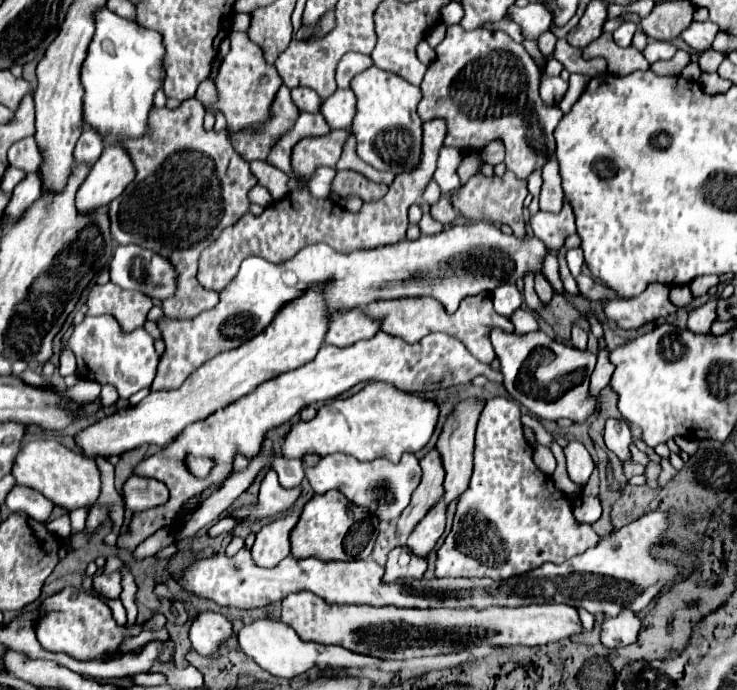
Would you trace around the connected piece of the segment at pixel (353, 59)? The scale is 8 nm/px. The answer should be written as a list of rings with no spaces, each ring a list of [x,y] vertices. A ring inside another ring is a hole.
[[[346,53],[336,69],[336,83],[340,89],[350,89],[350,81],[354,79],[354,75],[362,73],[364,69],[368,69],[372,65],[372,59],[368,55],[360,55],[360,53]]]

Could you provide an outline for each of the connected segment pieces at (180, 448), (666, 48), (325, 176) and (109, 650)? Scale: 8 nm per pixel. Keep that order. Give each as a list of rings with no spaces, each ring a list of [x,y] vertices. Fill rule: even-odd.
[[[378,331],[368,341],[358,341],[344,349],[334,345],[324,345],[314,361],[262,383],[252,393],[244,395],[242,399],[230,403],[224,409],[218,409],[214,415],[208,415],[206,419],[188,425],[180,433],[180,437],[174,443],[170,443],[164,451],[144,459],[136,467],[136,473],[144,477],[156,477],[158,481],[166,483],[170,489],[170,501],[164,507],[136,513],[130,523],[130,535],[126,539],[118,539],[118,545],[124,549],[136,549],[138,543],[142,543],[146,537],[150,537],[154,531],[158,531],[164,525],[172,529],[180,529],[182,503],[202,493],[208,485],[220,483],[232,471],[234,451],[240,451],[246,457],[254,457],[260,451],[266,431],[270,427],[290,421],[306,405],[334,399],[344,391],[348,391],[350,387],[364,381],[388,381],[388,383],[396,383],[396,387],[400,387],[402,391],[416,393],[416,391],[434,391],[434,389],[472,383],[472,379],[478,375],[484,375],[490,381],[502,385],[502,373],[494,371],[490,365],[480,363],[456,337],[440,335],[440,333],[428,335],[416,345],[408,345],[404,339],[392,337],[384,331]],[[188,453],[210,457],[216,461],[216,467],[212,469],[212,475],[208,475],[208,479],[196,479],[190,471],[186,471],[184,457]]]
[[[650,41],[648,47],[642,51],[642,55],[648,59],[648,63],[654,63],[660,59],[672,59],[676,51],[678,51],[678,47],[674,47],[668,41]]]
[[[330,169],[330,171],[318,171],[318,173],[308,181],[308,189],[312,191],[312,195],[322,197],[322,199],[328,197],[330,191],[332,191],[334,175],[336,175],[334,169]]]
[[[66,587],[60,593],[48,597],[46,605],[52,607],[52,615],[46,615],[36,625],[36,637],[40,645],[50,653],[66,653],[78,661],[92,661],[92,659],[104,659],[104,657],[118,659],[122,657],[120,645],[124,641],[140,635],[144,629],[158,631],[166,625],[166,617],[162,613],[156,613],[144,625],[132,623],[132,625],[122,627],[114,621],[110,607],[100,597],[84,593],[82,589],[74,589],[74,587]]]

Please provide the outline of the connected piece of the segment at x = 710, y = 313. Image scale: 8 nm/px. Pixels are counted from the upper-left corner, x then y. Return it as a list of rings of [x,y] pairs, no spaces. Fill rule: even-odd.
[[[712,297],[706,305],[694,309],[688,317],[688,329],[694,331],[694,333],[702,333],[702,335],[708,335],[710,329],[712,329],[712,323],[718,319],[716,315],[716,299]]]

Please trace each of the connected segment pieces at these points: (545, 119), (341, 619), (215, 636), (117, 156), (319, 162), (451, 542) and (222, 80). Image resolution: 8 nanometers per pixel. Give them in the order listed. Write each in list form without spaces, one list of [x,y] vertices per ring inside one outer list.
[[[450,25],[448,27],[448,31],[446,31],[446,39],[436,47],[436,61],[428,67],[428,71],[426,71],[426,75],[424,75],[424,81],[422,81],[422,101],[420,101],[420,107],[418,107],[418,115],[424,119],[424,121],[430,121],[430,119],[436,119],[436,117],[440,117],[440,119],[444,119],[446,121],[446,125],[448,125],[448,135],[446,135],[446,139],[444,139],[444,145],[452,145],[452,147],[460,147],[460,149],[464,149],[464,151],[478,151],[478,149],[482,149],[486,143],[490,143],[492,139],[502,139],[504,141],[504,145],[506,145],[506,159],[504,159],[504,163],[506,163],[506,167],[508,167],[508,171],[512,171],[518,179],[522,179],[522,181],[526,181],[536,169],[542,169],[542,165],[546,165],[548,163],[548,159],[550,159],[550,155],[554,155],[556,153],[556,139],[554,139],[554,129],[556,129],[556,125],[558,125],[558,121],[560,121],[560,117],[562,117],[562,111],[558,109],[558,107],[544,107],[542,105],[542,99],[540,99],[540,95],[538,95],[538,87],[540,87],[540,67],[532,61],[532,57],[526,53],[526,49],[520,45],[520,43],[516,43],[506,31],[502,31],[502,29],[474,29],[474,31],[464,31],[460,25]]]
[[[310,591],[288,595],[282,601],[280,621],[288,623],[304,641],[320,645],[340,645],[350,651],[362,651],[366,655],[396,659],[406,649],[434,647],[434,653],[462,651],[472,645],[546,645],[570,635],[582,633],[582,621],[576,607],[566,603],[522,605],[522,607],[488,607],[488,609],[404,609],[404,607],[370,607],[348,605],[334,607],[324,603]]]
[[[200,613],[190,629],[192,649],[202,657],[212,657],[230,637],[234,637],[232,623],[222,613]]]
[[[106,147],[76,193],[76,209],[84,215],[110,205],[134,179],[134,165],[124,147]]]
[[[332,129],[328,135],[300,139],[292,149],[292,171],[296,179],[308,180],[320,166],[335,168],[340,157],[342,147],[346,143],[348,129]]]
[[[494,397],[486,403],[476,431],[474,473],[468,489],[464,495],[460,495],[454,527],[444,545],[438,549],[436,577],[488,577],[494,581],[506,581],[544,563],[564,563],[598,543],[598,535],[592,531],[592,527],[582,527],[574,519],[570,499],[554,487],[554,481],[544,475],[530,459],[520,459],[526,452],[528,457],[532,455],[532,450],[524,447],[526,443],[520,418],[520,409],[512,399]]]
[[[232,31],[230,43],[232,43],[232,49],[220,63],[220,71],[214,81],[218,87],[216,107],[224,113],[226,121],[228,121],[228,129],[232,133],[236,133],[244,127],[256,127],[256,123],[262,123],[268,117],[268,107],[270,107],[278,87],[282,85],[282,79],[280,79],[278,71],[264,61],[260,47],[256,43],[252,43],[246,33]]]

